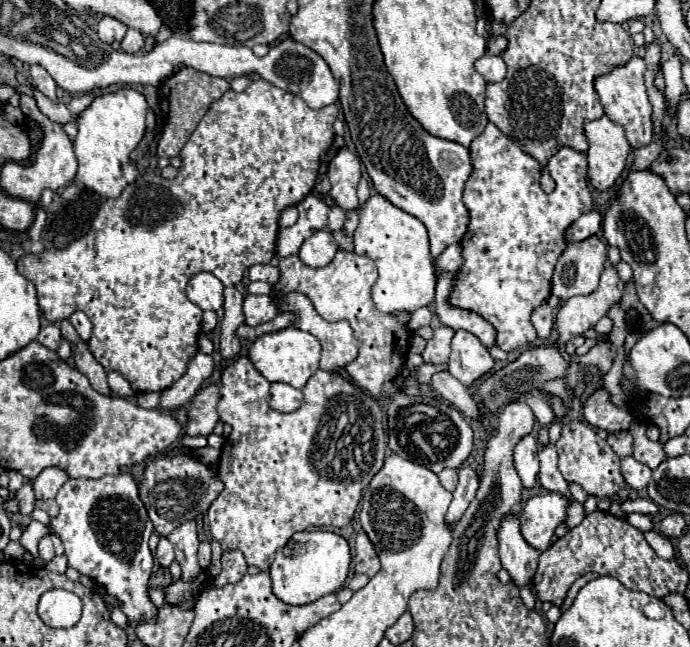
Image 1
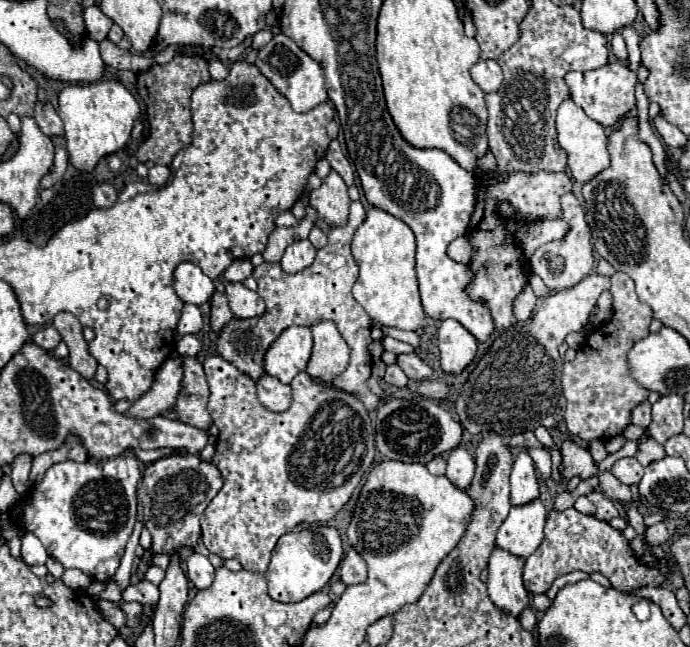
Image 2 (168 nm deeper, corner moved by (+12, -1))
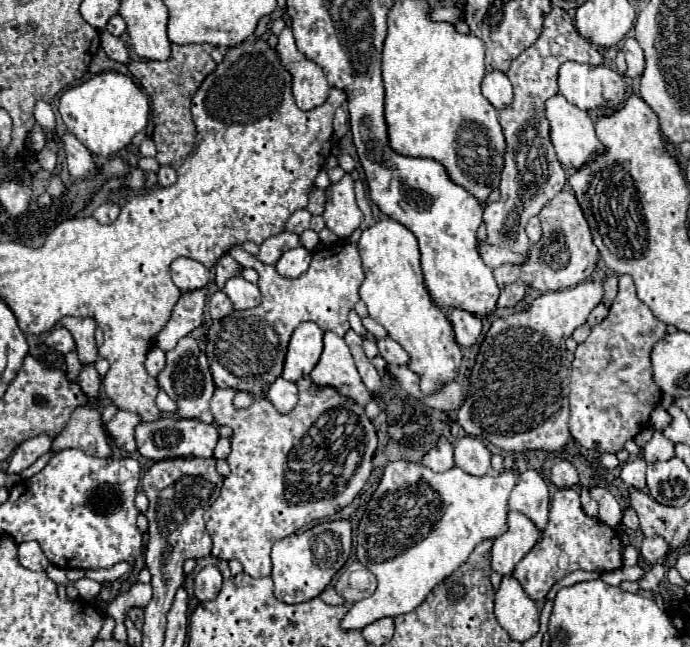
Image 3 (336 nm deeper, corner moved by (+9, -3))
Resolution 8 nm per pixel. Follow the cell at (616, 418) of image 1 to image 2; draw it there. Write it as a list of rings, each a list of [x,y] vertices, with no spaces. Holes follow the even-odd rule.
[[[616,272],[612,276],[610,292],[614,298],[612,320],[590,334],[586,346],[578,350],[576,360],[566,362],[562,372],[562,390],[566,398],[564,420],[568,432],[588,442],[594,438],[610,440],[612,436],[622,434],[622,430],[630,424],[632,408],[644,402],[648,396],[648,390],[632,380],[626,364],[626,354],[636,340],[650,334],[648,326],[652,320],[652,310],[638,300],[634,282],[624,272]]]

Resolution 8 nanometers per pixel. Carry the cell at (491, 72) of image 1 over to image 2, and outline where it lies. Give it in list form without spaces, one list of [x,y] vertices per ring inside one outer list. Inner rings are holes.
[[[478,60],[472,70],[472,80],[484,90],[484,92],[496,92],[502,84],[502,70],[496,60]]]

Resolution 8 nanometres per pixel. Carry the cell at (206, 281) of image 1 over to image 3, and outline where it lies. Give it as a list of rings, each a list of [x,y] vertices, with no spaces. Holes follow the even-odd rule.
[[[177,258],[171,264],[171,276],[175,286],[181,292],[197,290],[199,286],[207,286],[211,282],[211,272],[203,264],[191,258]]]

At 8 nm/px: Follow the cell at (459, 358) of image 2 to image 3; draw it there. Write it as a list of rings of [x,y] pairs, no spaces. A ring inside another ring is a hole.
[[[453,308],[449,320],[455,326],[455,338],[461,346],[471,346],[479,334],[481,334],[481,320],[477,314],[461,310],[461,308]]]

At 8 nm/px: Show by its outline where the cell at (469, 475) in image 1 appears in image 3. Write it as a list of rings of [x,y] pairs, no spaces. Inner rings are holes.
[[[465,436],[455,446],[455,464],[473,476],[485,476],[491,466],[491,452],[481,438]]]

